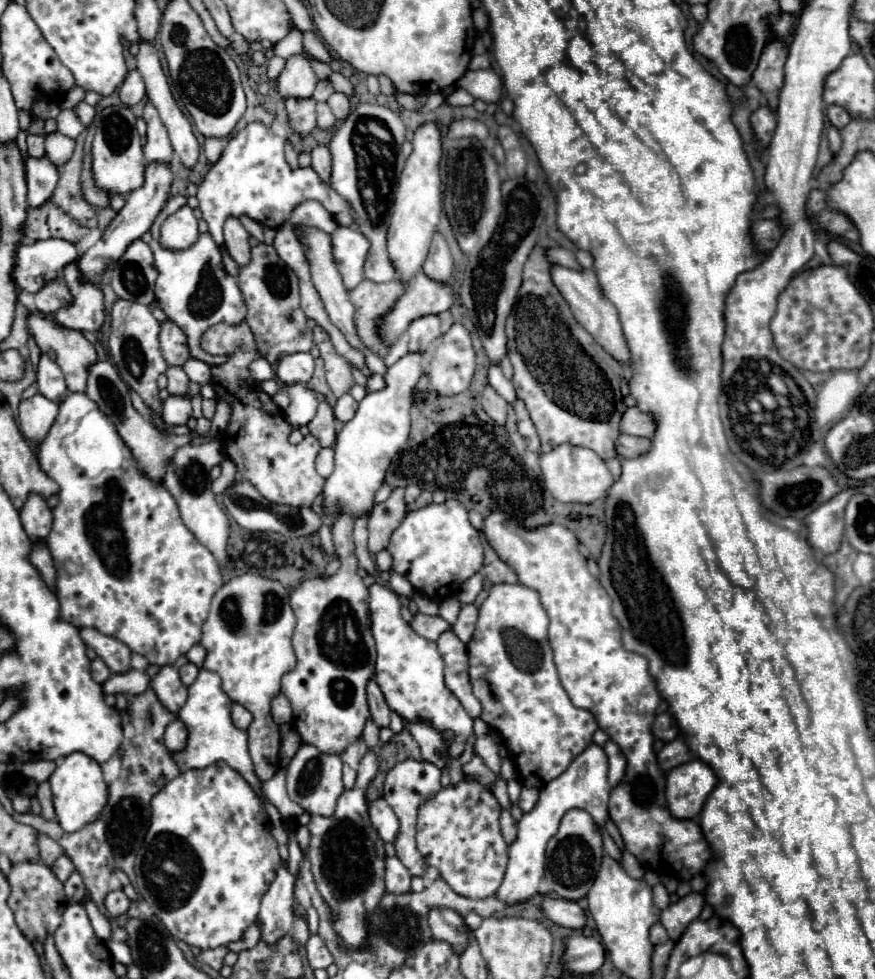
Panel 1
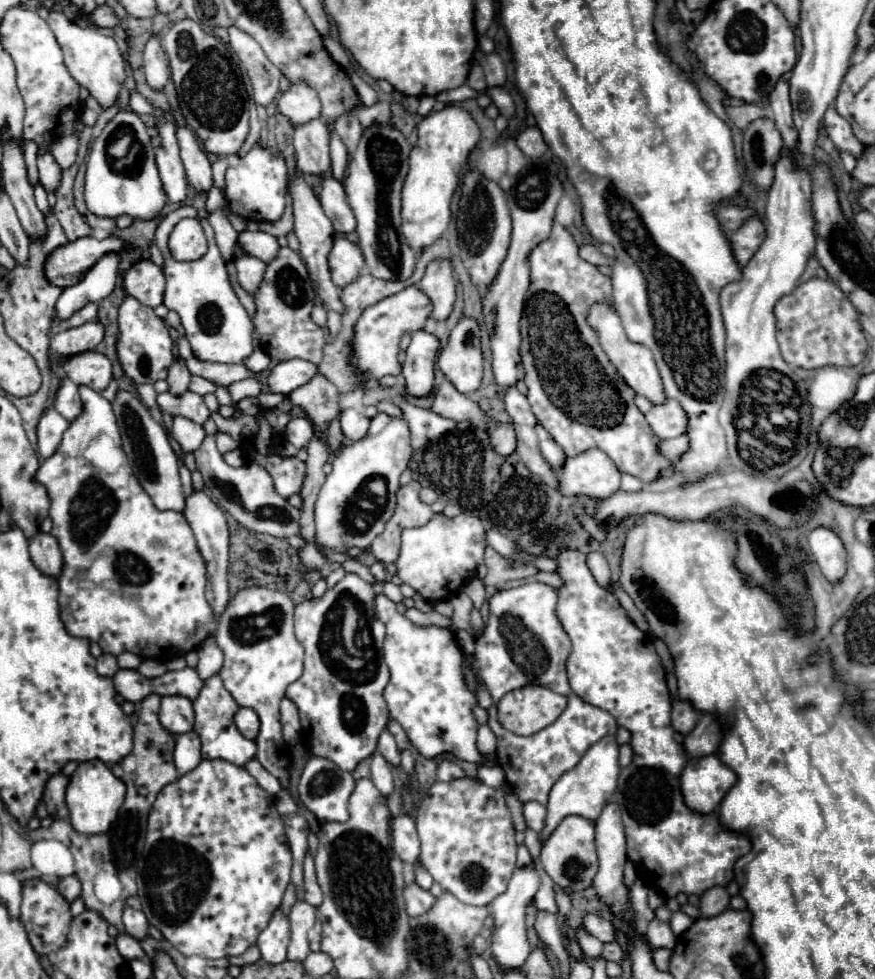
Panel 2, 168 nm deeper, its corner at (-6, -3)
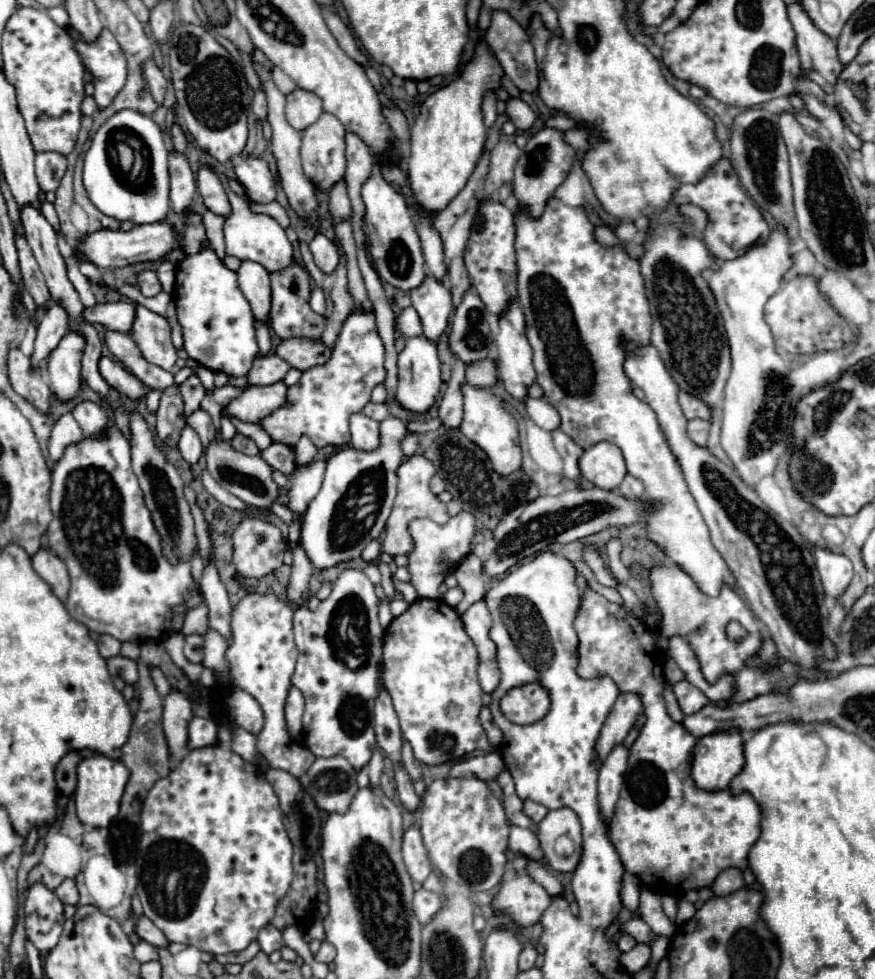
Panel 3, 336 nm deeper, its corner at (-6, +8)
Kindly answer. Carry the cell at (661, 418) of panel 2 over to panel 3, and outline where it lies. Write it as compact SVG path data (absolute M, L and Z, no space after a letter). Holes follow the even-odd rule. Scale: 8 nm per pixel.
M681 392L681 394L679 394L679 404L681 404L683 414L685 414L687 420L693 420L693 418L709 420L709 418L711 418L709 408L707 408L701 400L697 400L695 396L691 396L691 394L687 394L687 392Z

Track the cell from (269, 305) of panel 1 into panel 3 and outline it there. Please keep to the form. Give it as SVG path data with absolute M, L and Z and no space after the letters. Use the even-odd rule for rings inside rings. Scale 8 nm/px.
M291 262L291 266L271 272L271 312L269 312L267 324L275 332L277 338L281 340L287 340L287 338L321 340L325 332L325 318L315 314L309 308L309 296L311 296L311 276L301 264Z

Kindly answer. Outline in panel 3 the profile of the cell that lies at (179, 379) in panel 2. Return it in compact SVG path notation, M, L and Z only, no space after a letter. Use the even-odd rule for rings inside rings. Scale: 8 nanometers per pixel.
M171 384L163 390L161 404L157 410L157 436L175 446L179 440L179 434L185 426L185 412L183 412L183 398L179 384Z

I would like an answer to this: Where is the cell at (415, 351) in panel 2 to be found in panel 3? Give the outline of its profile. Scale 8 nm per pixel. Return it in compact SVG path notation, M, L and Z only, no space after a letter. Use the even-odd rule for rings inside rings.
M413 336L405 338L405 348L399 354L399 384L397 384L397 402L413 412L427 412L441 386L441 370L439 370L439 358L437 358L437 344L431 342L427 336Z

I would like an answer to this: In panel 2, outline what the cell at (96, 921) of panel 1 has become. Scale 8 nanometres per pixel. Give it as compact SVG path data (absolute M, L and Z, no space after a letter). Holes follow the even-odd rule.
M121 933L121 935L117 937L117 949L119 949L119 953L121 953L127 961L145 959L145 951L143 951L143 947L139 945L139 941L135 941L133 937L129 937L129 935L125 935L125 933Z

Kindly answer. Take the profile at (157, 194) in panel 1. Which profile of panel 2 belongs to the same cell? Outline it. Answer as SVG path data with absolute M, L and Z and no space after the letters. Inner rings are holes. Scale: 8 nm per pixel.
M109 253L91 271L87 271L79 283L67 287L63 291L63 297L59 297L59 301L55 303L53 319L65 321L73 313L77 313L81 307L85 307L87 303L97 303L105 299L117 283L119 261L121 257L117 253Z

